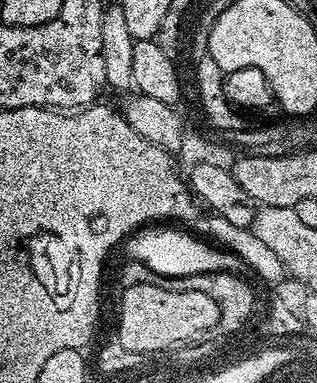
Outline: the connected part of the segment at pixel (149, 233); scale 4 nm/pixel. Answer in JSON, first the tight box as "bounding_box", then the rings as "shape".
{"bounding_box":[122,224,245,277],"shape":[[[168,224],[147,225],[130,233],[122,243],[124,256],[136,260],[150,270],[168,277],[186,277],[192,274],[232,272],[243,273],[245,264],[233,252],[227,252],[206,241]]]}

